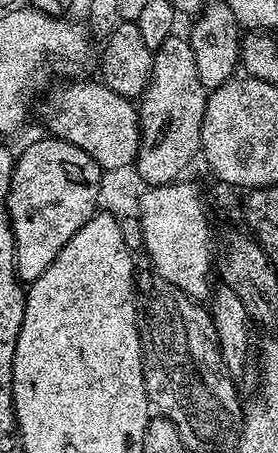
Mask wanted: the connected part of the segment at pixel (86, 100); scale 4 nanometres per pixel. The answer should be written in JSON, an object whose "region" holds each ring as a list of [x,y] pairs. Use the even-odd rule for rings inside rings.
{"region":[[[70,79],[67,85],[58,85],[54,90],[51,88],[50,106],[47,107],[46,113],[50,118],[47,119],[46,125],[49,136],[58,137],[62,141],[72,143],[80,147],[88,156],[100,166],[102,170],[111,169],[112,167],[124,167],[125,165],[134,165],[138,156],[138,111],[135,102],[128,97],[116,95],[108,86],[102,84],[101,80],[78,81],[82,79]]]}

